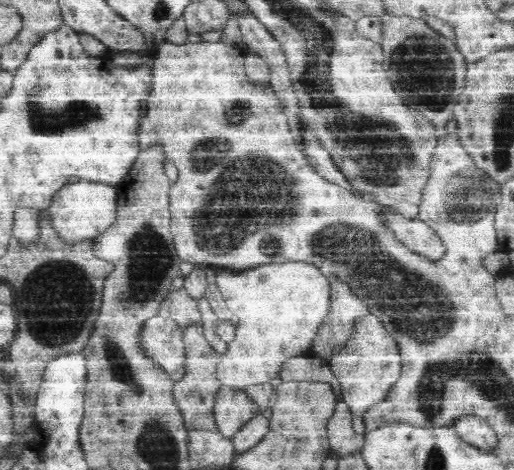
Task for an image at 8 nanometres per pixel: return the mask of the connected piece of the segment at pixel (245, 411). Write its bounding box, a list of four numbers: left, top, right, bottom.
[212,386,257,438]

